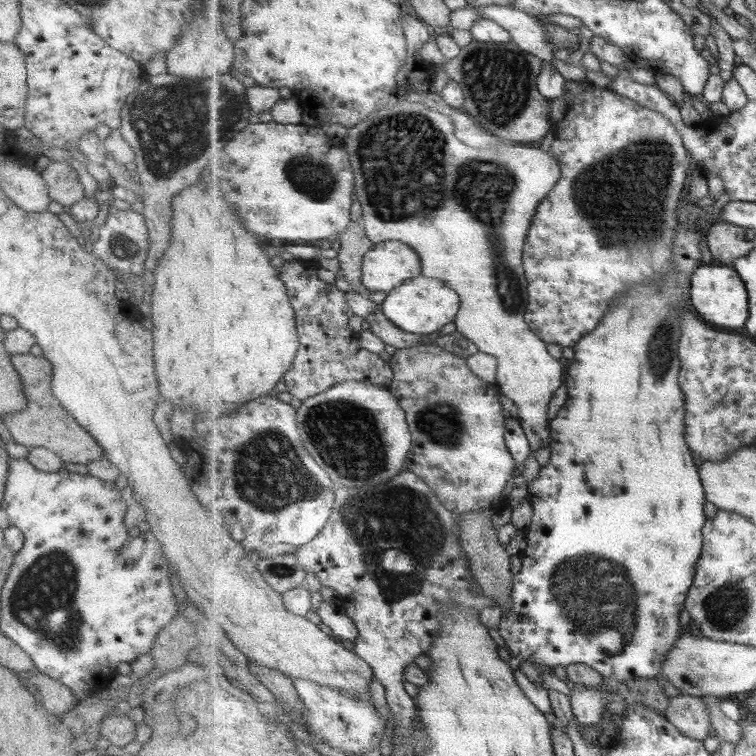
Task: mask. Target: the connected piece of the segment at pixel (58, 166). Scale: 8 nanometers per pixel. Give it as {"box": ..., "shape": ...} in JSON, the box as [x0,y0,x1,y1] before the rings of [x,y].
{"box":[41,161,83,209],"shape":[[[50,161],[41,171],[48,197],[65,209],[83,198],[83,189],[77,180],[77,173],[63,161]]]}

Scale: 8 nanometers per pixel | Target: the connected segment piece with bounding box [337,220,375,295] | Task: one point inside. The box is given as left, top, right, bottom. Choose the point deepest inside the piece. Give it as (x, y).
(355, 244)

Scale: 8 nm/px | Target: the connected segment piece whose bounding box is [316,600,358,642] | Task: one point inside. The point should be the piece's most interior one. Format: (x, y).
(342, 625)

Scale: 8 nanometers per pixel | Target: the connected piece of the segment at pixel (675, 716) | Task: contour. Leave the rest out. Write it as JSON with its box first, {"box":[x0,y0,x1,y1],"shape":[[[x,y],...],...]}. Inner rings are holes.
{"box":[666,694,711,741],"shape":[[[681,694],[671,698],[666,717],[684,736],[705,741],[711,732],[710,706],[702,697]]]}

